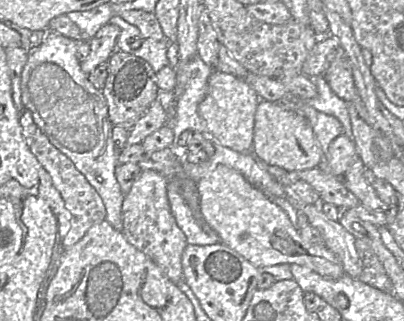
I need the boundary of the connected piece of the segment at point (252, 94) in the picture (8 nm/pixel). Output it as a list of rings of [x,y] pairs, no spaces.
[[[213,70],[198,112],[213,142],[239,153],[250,153],[253,149],[255,113],[259,102],[258,94],[244,79]]]

